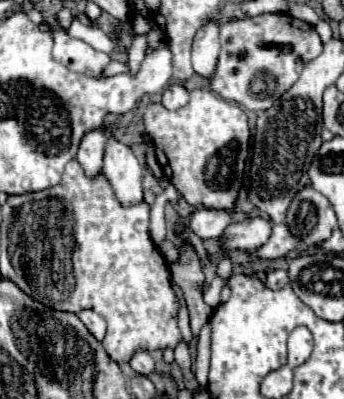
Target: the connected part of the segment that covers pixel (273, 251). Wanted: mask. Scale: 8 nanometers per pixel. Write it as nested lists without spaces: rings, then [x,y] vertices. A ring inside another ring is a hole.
[[[274,225],[270,239],[262,247],[258,247],[254,253],[250,253],[250,259],[274,261],[274,259],[286,257],[296,245],[298,241],[290,235],[290,231],[286,231],[286,225]]]

